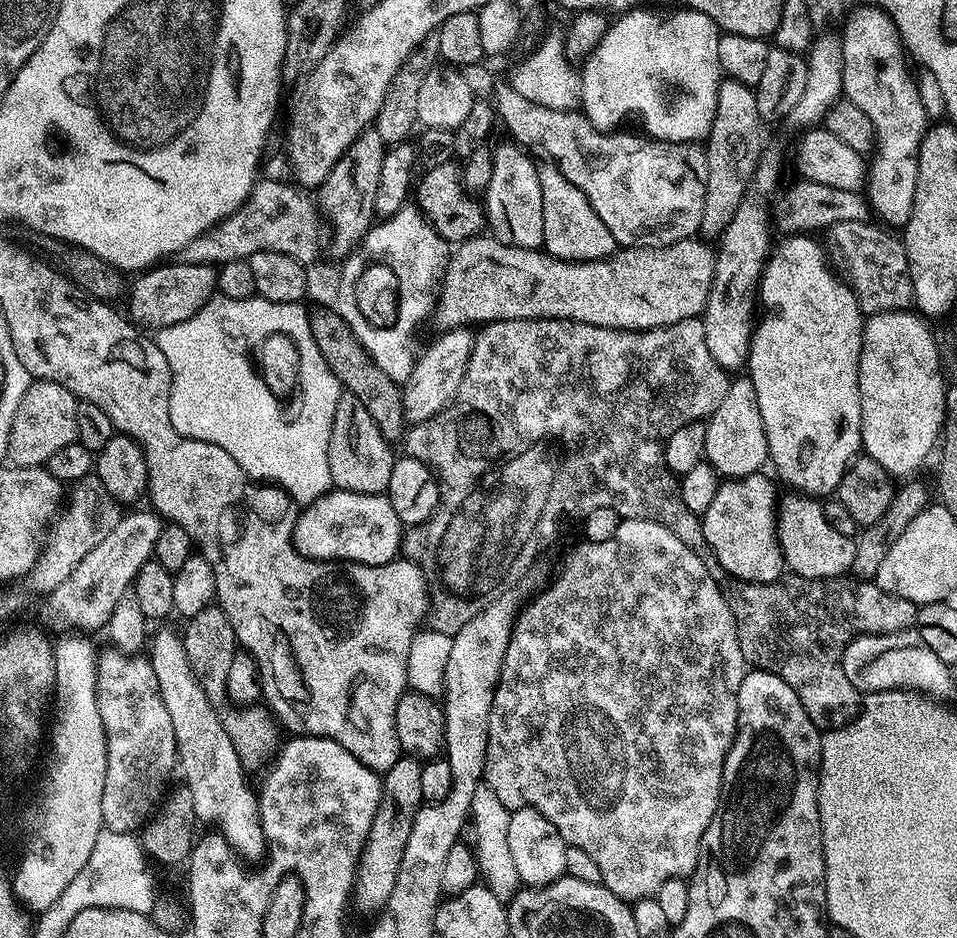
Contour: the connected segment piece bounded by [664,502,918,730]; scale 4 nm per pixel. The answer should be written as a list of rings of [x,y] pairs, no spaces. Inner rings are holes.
[[[682,502],[682,506],[678,506],[672,512],[664,512],[664,520],[672,520],[670,534],[682,538],[682,542],[686,542],[686,546],[690,546],[690,550],[694,550],[698,558],[702,558],[706,570],[710,570],[712,577],[720,581],[722,594],[734,614],[745,665],[761,672],[772,672],[778,678],[782,678],[782,682],[786,682],[786,686],[790,686],[790,690],[798,694],[806,714],[810,714],[810,722],[814,722],[816,728],[843,728],[851,720],[855,720],[862,707],[862,696],[843,673],[841,660],[845,645],[856,636],[890,634],[903,628],[912,628],[916,623],[917,605],[911,604],[906,598],[898,598],[882,590],[871,579],[849,578],[847,575],[836,576],[833,580],[811,580],[805,576],[785,574],[779,580],[767,584],[752,584],[749,580],[738,580],[725,573],[714,550],[706,542],[701,517],[691,512],[686,502]]]

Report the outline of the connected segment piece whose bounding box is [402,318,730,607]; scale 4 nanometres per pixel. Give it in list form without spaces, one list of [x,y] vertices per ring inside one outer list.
[[[697,318],[695,320],[683,320],[680,324],[671,324],[668,328],[652,328],[648,332],[623,332],[622,330],[614,330],[613,328],[599,328],[598,326],[590,326],[589,324],[575,324],[573,320],[496,320],[491,321],[487,327],[485,327],[477,336],[473,339],[472,350],[470,356],[470,362],[466,366],[466,374],[462,378],[459,390],[456,392],[455,399],[442,411],[439,412],[434,418],[429,420],[423,420],[417,424],[412,424],[407,429],[406,435],[403,437],[402,446],[403,451],[409,456],[413,456],[416,460],[422,461],[427,464],[433,472],[436,473],[436,479],[439,482],[439,504],[436,507],[436,513],[424,523],[426,526],[426,538],[430,538],[430,544],[436,546],[436,554],[440,554],[442,550],[452,550],[456,556],[466,556],[466,564],[470,568],[470,582],[466,586],[466,592],[468,594],[464,600],[464,606],[482,606],[492,603],[491,594],[495,588],[495,579],[497,578],[497,571],[502,570],[502,566],[506,564],[506,558],[511,554],[518,554],[524,550],[524,546],[530,550],[532,546],[546,546],[551,549],[553,547],[550,543],[550,530],[562,530],[565,525],[564,516],[569,516],[570,519],[576,520],[576,522],[583,521],[592,508],[600,507],[600,500],[604,500],[604,492],[612,492],[612,488],[608,488],[608,484],[612,484],[612,468],[602,468],[602,478],[596,470],[596,458],[600,452],[604,452],[604,460],[602,462],[608,462],[608,452],[632,452],[632,448],[636,448],[636,452],[640,452],[640,440],[656,440],[656,436],[664,436],[666,439],[670,438],[670,434],[674,434],[674,430],[678,430],[682,426],[692,424],[696,420],[707,421],[710,416],[718,409],[719,403],[722,402],[722,398],[726,397],[728,385],[730,383],[729,369],[724,368],[716,361],[714,354],[710,354],[710,346],[706,342],[706,330],[704,329],[703,319]]]

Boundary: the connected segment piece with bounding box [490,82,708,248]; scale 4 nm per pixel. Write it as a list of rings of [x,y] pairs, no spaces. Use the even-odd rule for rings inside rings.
[[[511,82],[494,85],[490,100],[496,109],[499,123],[508,127],[508,132],[512,135],[509,137],[529,153],[537,154],[536,152],[541,152],[542,155],[549,156],[552,159],[549,161],[557,171],[586,196],[586,202],[590,202],[590,206],[594,208],[594,214],[598,214],[598,218],[602,218],[602,222],[606,222],[606,230],[610,230],[610,234],[614,234],[617,245],[624,248],[663,246],[672,244],[675,240],[686,240],[695,237],[700,232],[700,223],[702,222],[703,211],[706,210],[706,194],[708,193],[708,153],[703,143],[690,140],[657,140],[644,134],[631,136],[628,132],[616,132],[620,130],[601,130],[597,125],[590,123],[583,111],[563,112],[562,110],[550,110],[550,106],[538,106],[538,102],[530,102],[530,98],[525,98],[523,94],[518,94],[518,90],[514,90]]]

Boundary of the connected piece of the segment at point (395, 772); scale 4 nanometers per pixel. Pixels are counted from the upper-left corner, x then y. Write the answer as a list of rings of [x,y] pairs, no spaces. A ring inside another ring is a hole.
[[[407,754],[383,775],[384,792],[380,796],[380,809],[372,823],[368,844],[360,857],[360,867],[356,873],[354,889],[355,901],[360,901],[364,908],[381,909],[387,905],[390,894],[396,885],[396,875],[400,872],[406,842],[414,826],[416,812],[424,804],[422,798],[422,762],[415,756]]]

